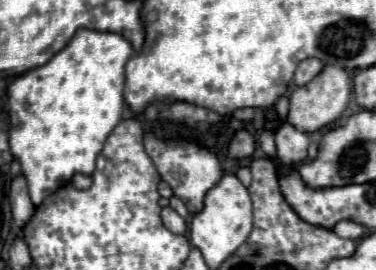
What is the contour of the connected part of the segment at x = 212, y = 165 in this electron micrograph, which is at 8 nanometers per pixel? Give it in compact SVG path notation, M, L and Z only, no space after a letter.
M150 133L144 137L144 147L146 147L146 153L150 155L150 159L154 161L160 177L172 187L174 195L186 203L190 213L200 213L204 207L204 195L222 177L216 155L206 149L200 149L198 145L188 143L188 141L160 141Z

